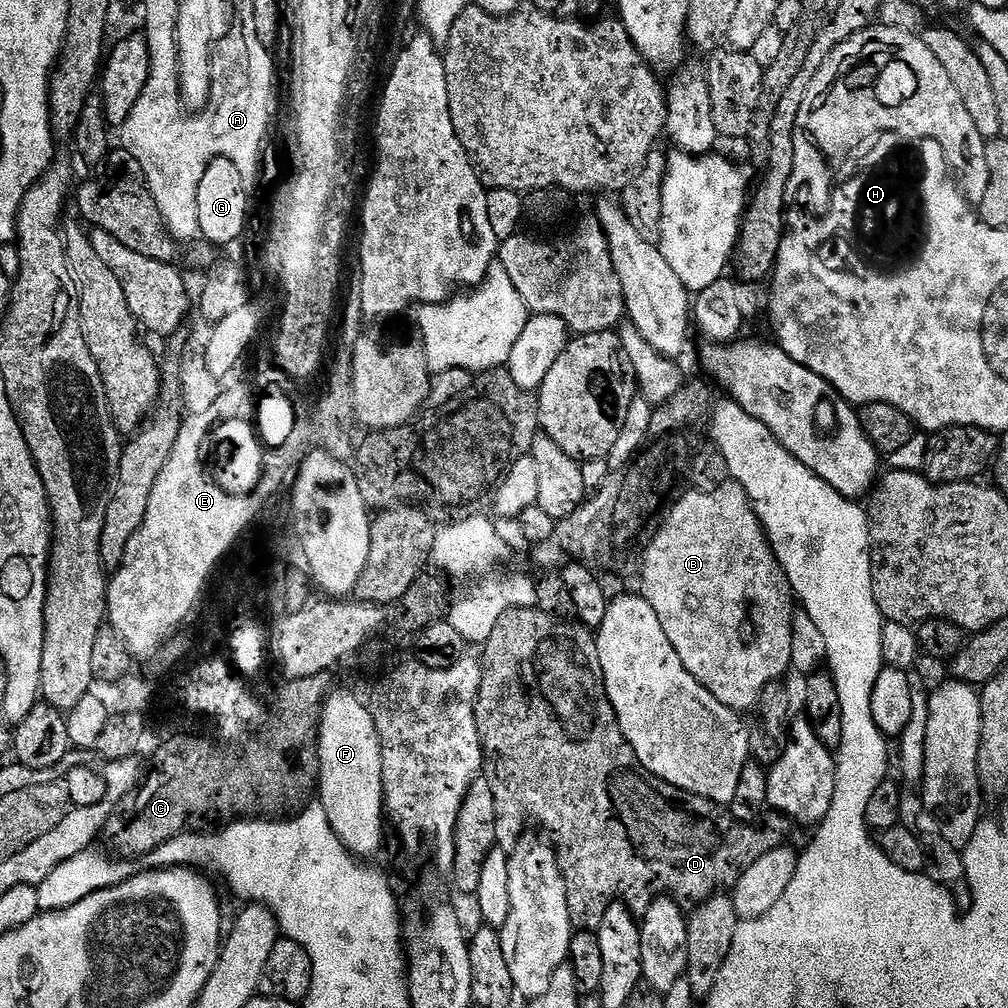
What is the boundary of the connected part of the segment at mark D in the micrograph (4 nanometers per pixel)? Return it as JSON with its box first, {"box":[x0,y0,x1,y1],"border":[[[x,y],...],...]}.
{"box":[476,607,790,930],"border":[[[537,607],[506,610],[502,618],[495,623],[489,640],[482,645],[484,651],[480,669],[482,682],[476,699],[476,721],[478,738],[484,751],[486,779],[494,794],[497,841],[503,842],[507,836],[519,841],[523,837],[524,823],[527,820],[541,824],[552,835],[552,844],[556,847],[553,848],[554,855],[558,857],[558,866],[562,870],[569,891],[570,918],[572,924],[580,930],[599,928],[606,910],[617,898],[627,898],[633,905],[644,906],[653,898],[669,896],[685,912],[692,912],[713,896],[735,888],[741,874],[750,866],[754,866],[754,862],[758,862],[762,854],[770,854],[770,850],[781,847],[787,841],[784,839],[788,836],[788,828],[790,829],[789,821],[779,814],[768,814],[755,824],[742,824],[739,820],[735,820],[731,811],[725,810],[714,801],[681,792],[680,789],[662,782],[657,776],[647,772],[638,762],[634,750],[628,744],[628,739],[622,734],[614,706],[608,700],[593,633],[579,623],[563,624],[556,619],[558,618],[553,618]]]}

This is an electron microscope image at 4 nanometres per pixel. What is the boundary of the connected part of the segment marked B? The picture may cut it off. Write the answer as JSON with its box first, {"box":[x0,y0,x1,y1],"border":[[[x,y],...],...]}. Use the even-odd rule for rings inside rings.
{"box":[638,482,794,714],"border":[[[724,482],[721,483],[718,490],[713,492],[688,491],[681,495],[680,501],[670,510],[670,514],[664,519],[663,526],[643,554],[642,563],[638,568],[640,580],[644,583],[642,595],[646,602],[650,602],[650,606],[654,606],[654,614],[658,614],[658,622],[662,622],[662,630],[666,630],[666,638],[670,638],[670,646],[674,646],[674,650],[678,650],[678,658],[682,658],[682,666],[686,666],[689,674],[703,688],[710,690],[710,694],[714,694],[718,698],[718,702],[722,702],[722,706],[733,708],[735,712],[744,714],[747,713],[747,708],[748,711],[755,709],[756,705],[760,703],[760,697],[767,689],[764,688],[767,684],[774,683],[784,671],[788,672],[792,668],[791,634],[794,611],[792,584],[784,572],[784,567],[776,561],[772,547],[768,544],[768,537],[764,535],[760,519],[752,508],[752,500],[742,485],[735,482]]]}

